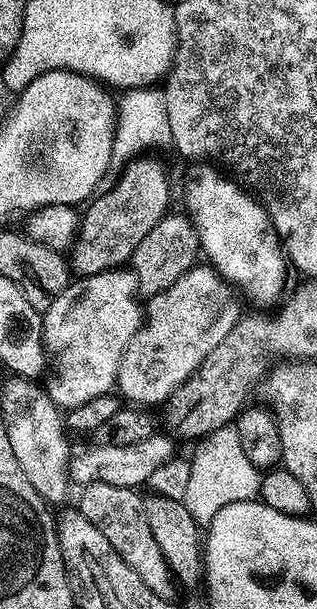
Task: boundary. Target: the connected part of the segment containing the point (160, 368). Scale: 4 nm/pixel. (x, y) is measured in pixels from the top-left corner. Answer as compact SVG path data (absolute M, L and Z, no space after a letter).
M207 264L192 266L177 284L169 284L165 292L146 299L145 321L121 356L118 393L124 399L127 397L128 403L143 408L158 407L166 402L167 397L198 368L201 360L229 336L241 317L238 301L231 283Z

